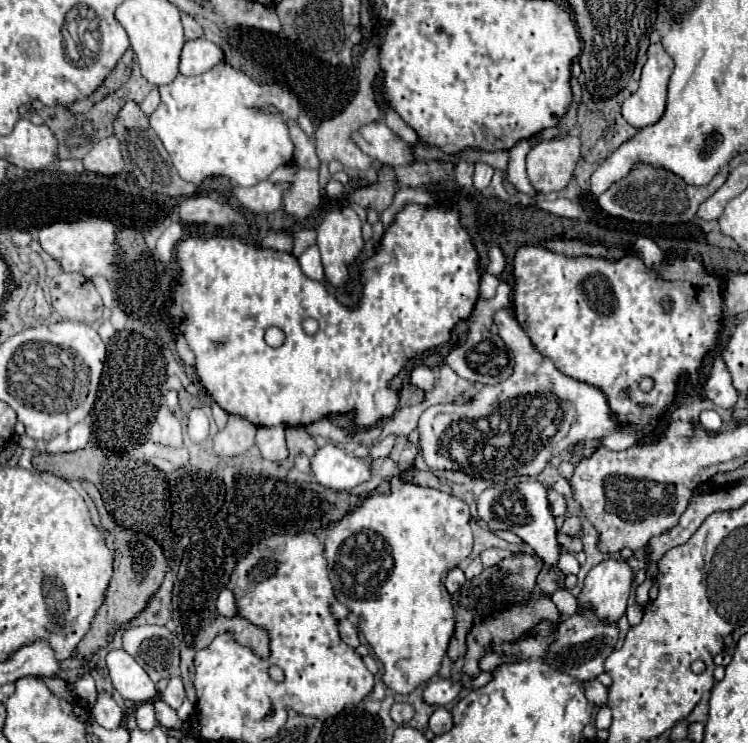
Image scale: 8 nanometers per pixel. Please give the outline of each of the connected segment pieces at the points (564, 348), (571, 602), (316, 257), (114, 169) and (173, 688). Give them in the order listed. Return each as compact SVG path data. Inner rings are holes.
M528 245L528 247L520 247L516 257L514 257L514 279L516 279L516 285L514 285L514 313L516 313L516 319L522 325L522 329L528 333L536 351L540 355L548 357L556 365L556 369L562 371L564 375L602 389L608 397L608 405L610 405L612 413L616 413L616 417L622 423L646 423L650 417L656 417L666 405L672 405L674 395L676 395L678 379L682 375L688 375L690 381L696 381L698 379L698 367L702 365L702 359L716 345L718 315L720 315L720 309L722 309L722 289L720 289L722 283L720 283L720 279L706 273L706 269L702 269L702 265L694 259L678 259L678 257L670 259L664 267L664 279L668 279L668 281L658 281L654 273L646 271L644 263L632 251L626 257L622 257L620 261L608 261L608 259L594 259L594 257L576 257L574 259L574 257L564 257L564 255L558 255L554 251L548 251L544 247ZM664 299L670 299L668 307L662 303ZM644 377L654 379L654 387L648 393L644 393L640 389L640 381Z
M565 588L556 590L551 595L551 599L561 614L574 615L578 612L576 597Z
M316 245L308 247L302 255L300 255L300 267L302 273L308 279L316 279L316 281L324 281L324 269L322 269L322 261L320 261L320 251Z
M114 135L98 141L92 151L84 157L86 171L98 175L118 175L124 173L124 159L120 153L120 143Z
M170 677L168 687L162 691L160 699L162 699L162 701L166 701L170 707L178 709L178 707L182 705L184 697L186 697L186 695L184 695L184 685L182 685L182 679L180 679L180 677Z

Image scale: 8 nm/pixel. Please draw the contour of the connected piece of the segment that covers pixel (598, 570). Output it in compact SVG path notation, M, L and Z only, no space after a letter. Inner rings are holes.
M604 559L596 565L584 581L584 591L578 595L578 603L588 603L598 617L606 621L618 621L626 611L626 601L632 591L634 571L624 559Z

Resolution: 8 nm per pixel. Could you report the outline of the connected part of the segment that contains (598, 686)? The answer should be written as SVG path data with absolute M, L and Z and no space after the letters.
M584 681L586 685L586 695L592 703L596 703L596 707L604 707L606 705L606 699L608 699L608 691L606 687L600 683L600 681Z

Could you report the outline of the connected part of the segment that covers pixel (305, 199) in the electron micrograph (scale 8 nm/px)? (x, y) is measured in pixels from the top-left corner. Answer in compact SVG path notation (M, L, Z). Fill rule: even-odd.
M282 165L278 167L270 177L274 183L288 183L288 191L284 193L284 211L294 215L298 221L306 219L310 211L314 211L322 203L322 193L320 193L320 183L318 183L318 171L316 169L296 169L294 165Z

